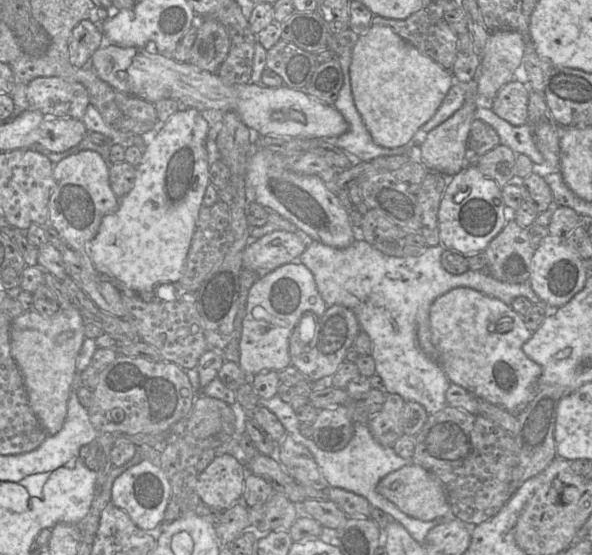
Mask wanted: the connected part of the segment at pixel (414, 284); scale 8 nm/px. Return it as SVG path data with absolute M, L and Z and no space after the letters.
M356 239L344 249L309 241L298 258L298 262L311 271L327 308L342 305L357 317L361 330L367 333L371 340L376 374L380 376L386 392L398 394L405 401L421 404L428 415L448 405L446 391L451 382L438 362L427 356L419 347L416 323L418 311L426 311L429 316L432 303L439 296L458 287L474 289L509 306L518 296L528 298L533 304L543 303L529 281L503 282L488 272L470 269L460 275L448 273L441 265L444 249L439 244L428 246L418 256L393 257L374 249L363 239Z

